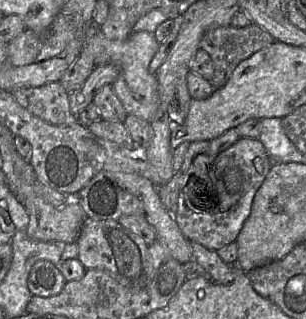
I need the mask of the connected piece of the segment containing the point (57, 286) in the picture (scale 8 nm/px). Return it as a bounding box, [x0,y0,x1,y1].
[27,260,65,296]

